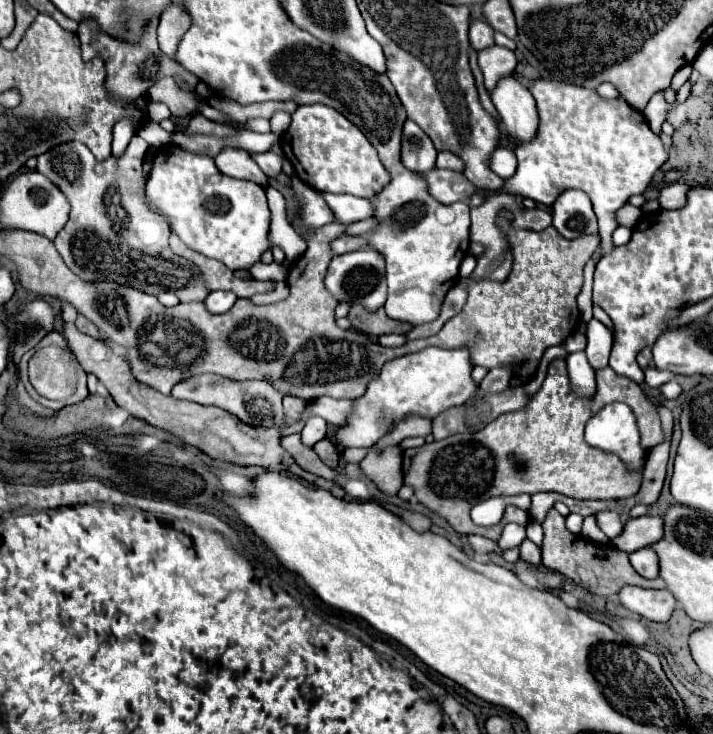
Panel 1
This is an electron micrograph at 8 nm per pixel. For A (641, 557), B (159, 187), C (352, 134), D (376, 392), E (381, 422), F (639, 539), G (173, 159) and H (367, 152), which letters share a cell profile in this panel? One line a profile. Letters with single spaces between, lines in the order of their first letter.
A
B G
C H
D E
F

